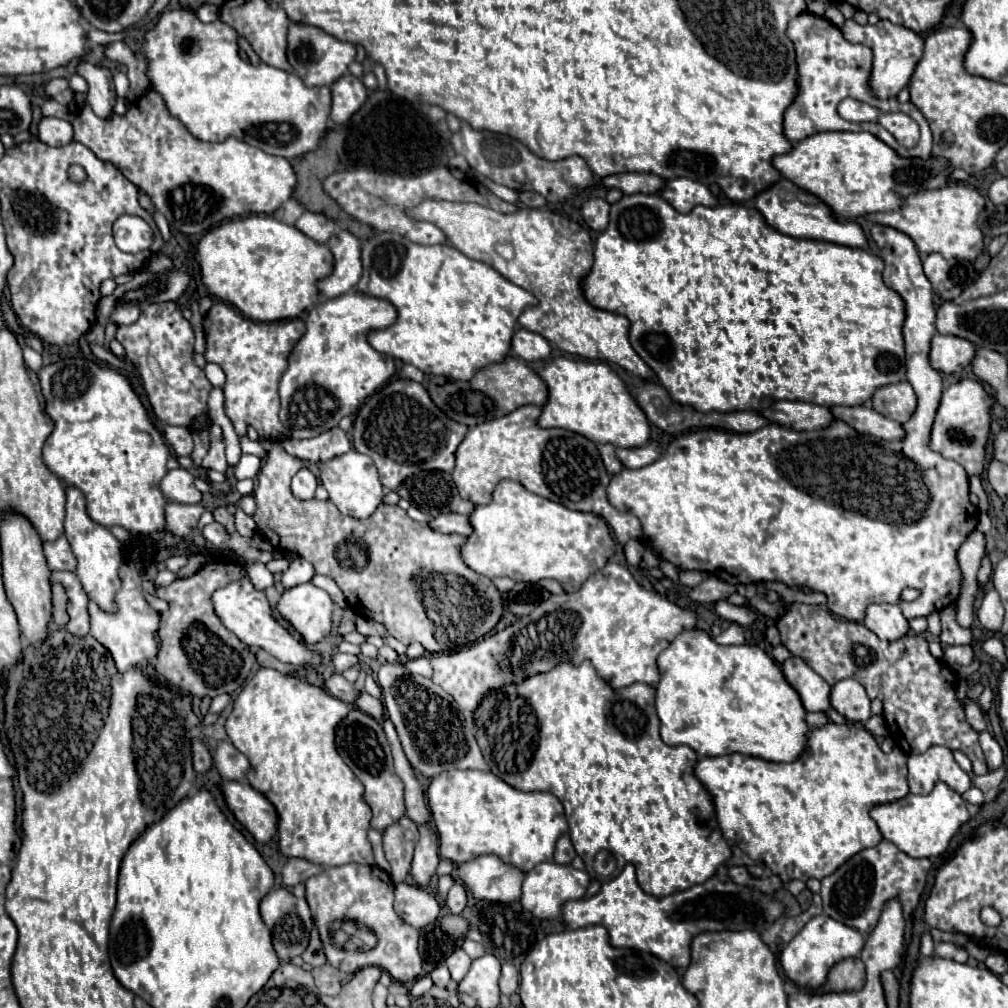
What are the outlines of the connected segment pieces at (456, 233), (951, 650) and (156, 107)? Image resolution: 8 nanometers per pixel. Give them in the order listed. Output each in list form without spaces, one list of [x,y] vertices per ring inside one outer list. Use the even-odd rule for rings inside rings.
[[[423,200],[417,208],[409,210],[409,214],[417,220],[433,222],[435,226],[439,226],[445,232],[449,242],[457,250],[461,250],[465,256],[489,264],[501,276],[505,276],[509,282],[531,292],[539,300],[539,304],[533,308],[527,308],[519,316],[519,324],[523,328],[541,334],[549,342],[557,344],[563,352],[569,352],[569,354],[575,354],[581,358],[589,358],[589,360],[605,360],[605,362],[619,364],[621,368],[625,368],[629,374],[633,374],[639,380],[647,380],[647,382],[657,380],[653,370],[631,348],[629,320],[621,314],[597,310],[585,300],[583,290],[581,290],[581,280],[589,274],[589,270],[593,266],[593,242],[591,242],[589,232],[585,228],[581,228],[577,222],[565,220],[563,216],[549,212],[545,208],[521,208],[515,214],[501,214],[497,210],[491,210],[491,208],[473,204],[473,202],[463,204],[463,202],[435,202],[435,200]],[[505,244],[509,244],[513,248],[511,260],[505,260],[499,252],[499,246],[505,246]]]
[[[949,646],[943,654],[943,660],[953,666],[953,664],[959,664],[959,666],[969,666],[973,662],[973,648],[971,646]]]
[[[149,90],[137,102],[129,104],[125,116],[113,114],[109,120],[97,118],[93,110],[85,104],[81,110],[77,110],[73,128],[75,142],[85,144],[97,158],[111,162],[129,182],[145,190],[151,196],[157,210],[167,218],[169,226],[177,228],[183,234],[201,234],[237,216],[273,214],[281,204],[285,204],[293,196],[297,184],[297,176],[293,172],[291,162],[281,156],[265,154],[259,148],[253,148],[237,138],[229,138],[217,144],[197,140],[185,128],[185,124],[181,124],[181,120],[169,114],[165,102],[155,90]]]

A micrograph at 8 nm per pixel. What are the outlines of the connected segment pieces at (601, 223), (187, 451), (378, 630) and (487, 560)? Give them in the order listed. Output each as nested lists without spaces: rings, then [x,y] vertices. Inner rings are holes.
[[[589,198],[581,208],[587,226],[597,232],[605,230],[609,224],[609,208],[611,204],[605,198]]]
[[[166,426],[164,436],[170,447],[178,456],[190,456],[193,451],[192,434],[189,428],[181,426]]]
[[[359,616],[355,620],[355,626],[357,626],[357,632],[361,632],[363,636],[379,636],[383,640],[389,636],[389,632],[383,624],[379,624],[375,620],[369,620],[369,618],[363,618],[363,616]]]
[[[503,480],[493,492],[493,502],[475,508],[471,526],[473,534],[461,548],[469,568],[487,578],[509,576],[517,582],[555,578],[565,592],[577,592],[617,552],[611,530],[601,516],[569,510],[563,504],[529,492],[515,480]]]

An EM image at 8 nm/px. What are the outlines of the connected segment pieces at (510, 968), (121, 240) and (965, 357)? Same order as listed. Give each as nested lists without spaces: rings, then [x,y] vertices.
[[[509,962],[503,964],[499,986],[501,986],[501,992],[505,996],[511,996],[517,990],[517,986],[519,986],[519,970],[513,964],[509,964]]]
[[[119,216],[113,224],[113,238],[123,252],[143,252],[153,244],[153,230],[139,216]]]
[[[935,334],[931,342],[931,366],[945,374],[963,372],[975,356],[975,346],[969,340],[957,336],[943,336]]]

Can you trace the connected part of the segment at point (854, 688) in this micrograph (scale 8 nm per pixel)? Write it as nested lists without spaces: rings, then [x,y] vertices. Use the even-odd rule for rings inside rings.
[[[845,678],[831,690],[831,706],[849,722],[867,722],[871,716],[869,704],[865,688],[855,678]]]

